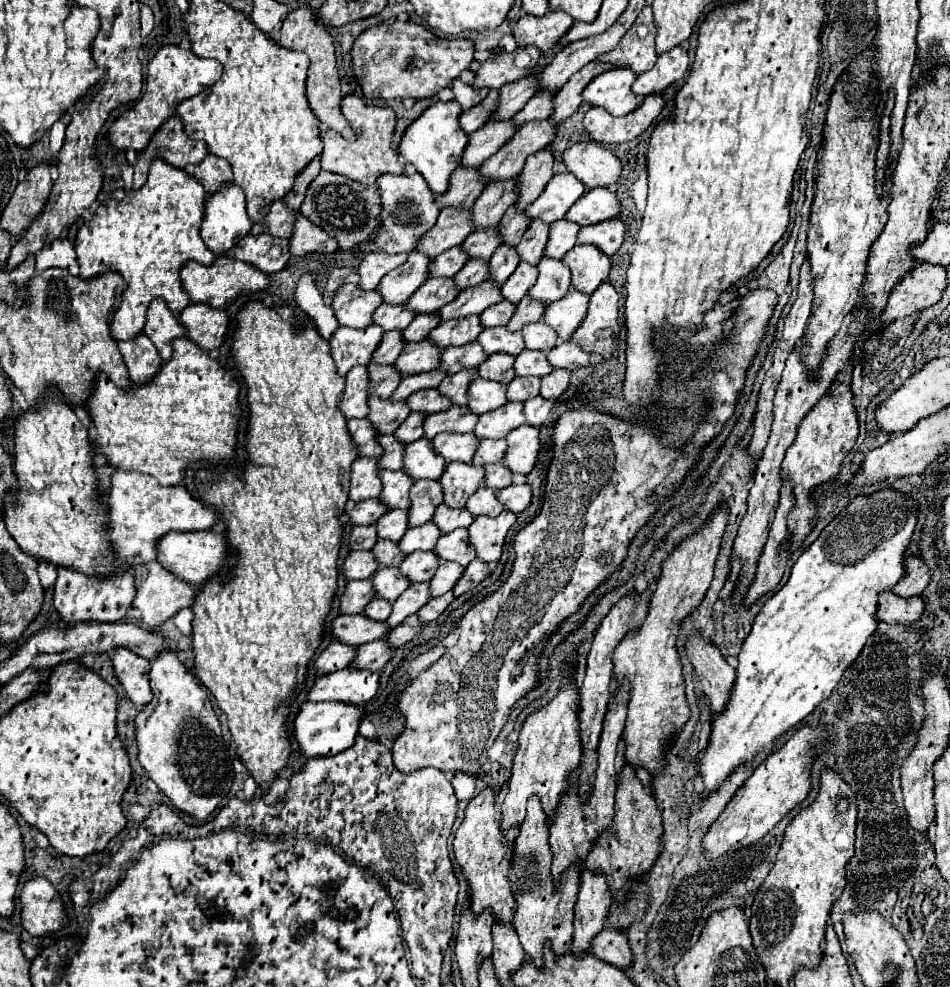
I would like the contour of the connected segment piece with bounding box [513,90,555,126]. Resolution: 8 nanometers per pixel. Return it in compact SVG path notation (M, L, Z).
M539 90L527 102L527 106L513 116L513 122L517 126L521 126L527 120L547 120L551 116L551 112L553 112L553 98L555 98L555 92L551 92L551 90Z

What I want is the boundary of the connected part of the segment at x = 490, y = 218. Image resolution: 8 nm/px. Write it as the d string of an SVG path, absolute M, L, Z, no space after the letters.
M517 178L515 180L495 180L489 182L479 200L473 204L471 212L475 216L475 228L487 224L499 224L503 212L517 200Z

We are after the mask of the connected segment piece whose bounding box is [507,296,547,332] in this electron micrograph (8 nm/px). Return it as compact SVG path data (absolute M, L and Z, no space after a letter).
M525 296L525 300L517 304L517 312L515 312L515 316L511 318L511 324L507 324L507 330L509 330L509 332L517 332L517 330L521 330L525 324L539 322L539 320L543 318L545 306L547 306L545 302L537 302L537 300L533 300L531 296Z

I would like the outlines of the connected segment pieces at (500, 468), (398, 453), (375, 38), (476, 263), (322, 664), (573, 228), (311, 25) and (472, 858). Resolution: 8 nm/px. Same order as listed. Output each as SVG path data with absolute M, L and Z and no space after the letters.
M495 462L495 464L487 464L487 480L485 486L493 488L493 490L503 490L513 482L513 472L503 464L503 462Z
M393 434L379 436L379 444L383 446L381 468L383 468L383 470L403 470L405 444L403 444L401 440L397 440Z
M395 22L393 26L379 24L369 30L365 30L353 44L353 74L357 82L363 88L365 98L385 98L391 100L395 98L412 98L415 100L425 100L435 96L439 90L451 86L455 78L463 70L469 70L473 62L473 52L475 52L475 42L469 38L439 38L427 28L413 24L413 22Z
M469 260L467 268L463 268L463 272L459 272L459 276L453 276L455 284L459 284L459 288L469 288L475 284L481 284L483 280L489 278L489 262L487 260Z
M335 640L333 644L329 644L329 648L325 652L319 654L315 668L321 668L325 672L337 672L337 670L349 668L357 656L355 652L357 652L357 646L341 644Z
M559 220L559 222L551 224L551 236L547 242L545 256L561 260L577 244L579 228L581 228L579 224L569 222L569 220Z
M303 6L297 10L291 10L289 16L285 18L281 26L281 40L279 44L287 50L301 50L309 56L311 68L307 76L307 100L315 116L321 120L325 128L331 128L339 132L345 140L355 140L355 132L351 130L347 118L341 114L341 80L337 72L337 62L335 62L335 48L333 48L333 38L329 32L315 20L311 8Z
M485 788L477 798L473 798L467 806L467 816L459 826L453 852L455 860L461 866L461 874L469 884L469 904L473 916L479 916L485 908L493 912L497 922L513 924L515 916L515 896L511 892L511 880L507 878L513 854L513 842L517 838L517 830L501 834L497 822L497 792L493 788Z

